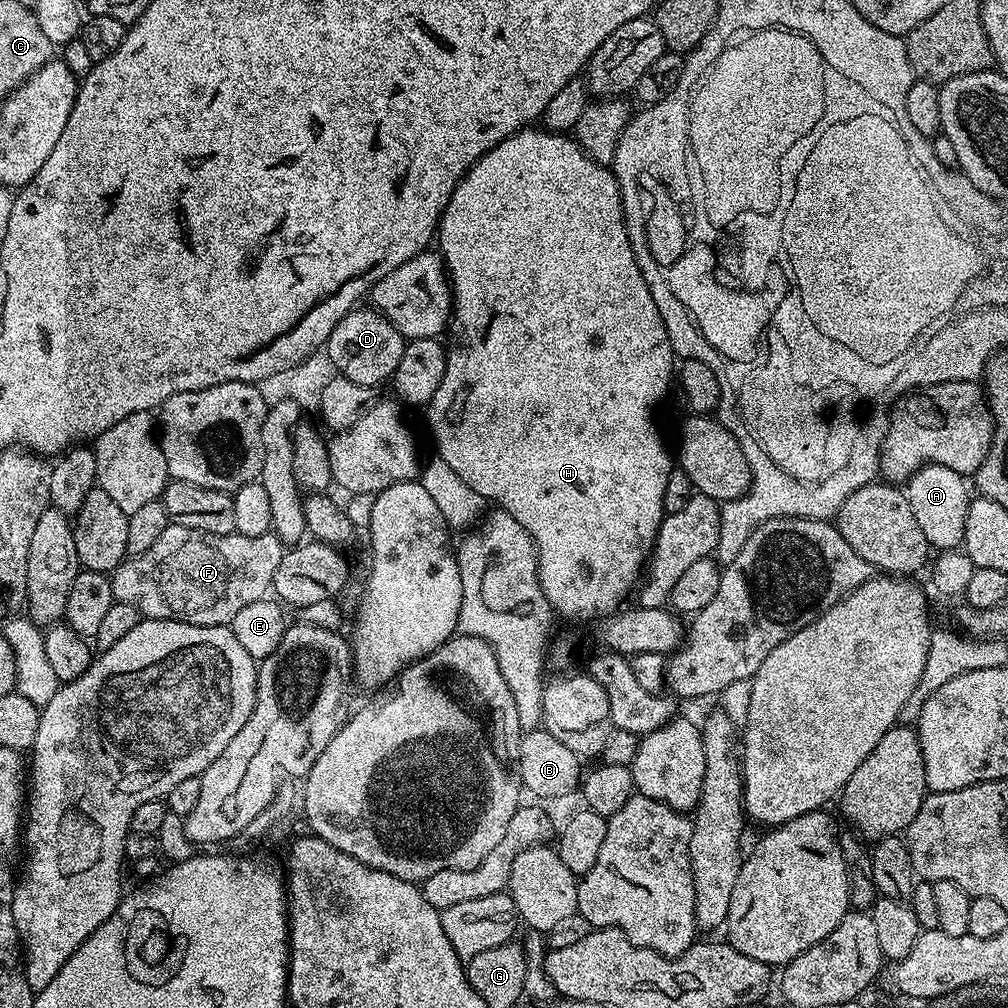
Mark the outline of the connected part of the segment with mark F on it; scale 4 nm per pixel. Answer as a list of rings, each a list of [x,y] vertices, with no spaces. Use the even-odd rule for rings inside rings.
[[[169,523],[168,528],[162,530],[162,535],[158,538],[158,542],[154,542],[154,546],[150,546],[150,550],[146,550],[137,556],[129,555],[124,563],[115,572],[111,573],[112,599],[121,604],[134,606],[139,610],[141,617],[150,620],[181,620],[187,624],[197,624],[198,626],[228,626],[231,625],[232,619],[238,613],[238,610],[252,602],[263,600],[269,595],[272,587],[272,579],[278,570],[278,562],[282,562],[285,551],[285,545],[272,532],[262,534],[258,538],[243,536],[235,531],[228,536],[215,536],[214,534],[206,534],[202,530],[190,530],[186,526]]]

